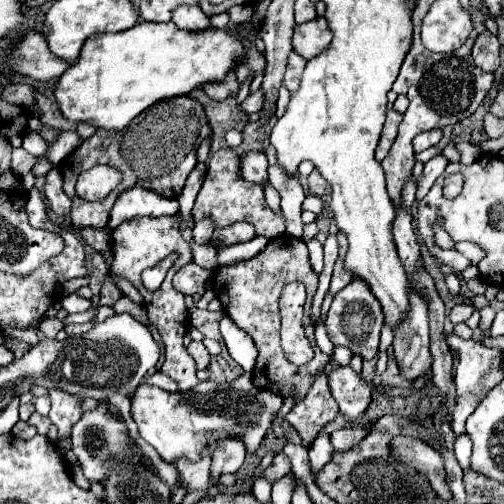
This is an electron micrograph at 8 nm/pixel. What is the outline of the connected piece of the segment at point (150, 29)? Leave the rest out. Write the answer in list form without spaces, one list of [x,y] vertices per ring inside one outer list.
[[[254,18],[240,24],[240,28],[206,28],[200,32],[184,32],[172,22],[158,24],[144,20],[134,28],[122,32],[94,34],[86,40],[78,62],[72,64],[68,72],[64,72],[64,76],[60,76],[60,82],[54,90],[56,100],[60,104],[62,114],[72,122],[92,122],[104,130],[122,130],[132,118],[136,118],[140,112],[144,112],[158,100],[172,96],[188,96],[204,84],[226,80],[226,74],[238,66],[242,56],[246,56],[248,48],[244,48],[244,44],[248,42],[254,46],[254,38],[258,38],[260,28],[262,24],[254,22]]]

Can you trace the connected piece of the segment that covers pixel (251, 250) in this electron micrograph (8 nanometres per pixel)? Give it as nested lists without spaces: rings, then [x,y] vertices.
[[[252,238],[248,242],[242,242],[242,244],[234,244],[230,248],[222,248],[218,250],[218,262],[220,264],[232,264],[232,262],[240,262],[240,260],[248,260],[250,256],[256,256],[258,252],[262,252],[266,248],[268,240],[266,238]]]

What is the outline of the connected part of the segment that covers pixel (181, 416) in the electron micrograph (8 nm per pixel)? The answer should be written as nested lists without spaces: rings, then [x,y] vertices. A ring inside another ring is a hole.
[[[242,374],[226,388],[216,388],[214,380],[202,380],[192,392],[164,392],[156,386],[140,384],[132,398],[132,418],[140,436],[156,448],[164,462],[174,464],[180,458],[200,460],[206,448],[212,450],[216,440],[236,436],[244,442],[248,454],[256,454],[266,432],[276,424],[282,398],[274,392],[260,390],[252,384],[250,374]]]

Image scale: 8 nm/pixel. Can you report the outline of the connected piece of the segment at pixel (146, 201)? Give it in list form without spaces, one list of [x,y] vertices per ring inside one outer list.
[[[130,188],[122,192],[110,212],[108,228],[114,230],[124,220],[140,218],[140,216],[170,216],[178,212],[178,200],[166,200],[152,190],[144,188]]]

